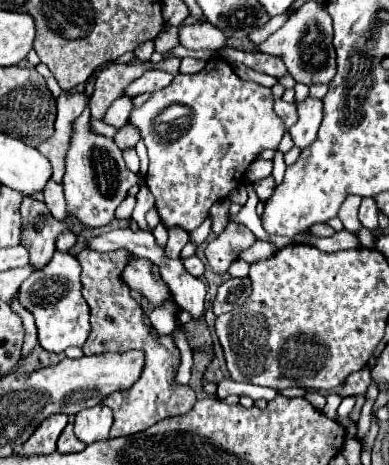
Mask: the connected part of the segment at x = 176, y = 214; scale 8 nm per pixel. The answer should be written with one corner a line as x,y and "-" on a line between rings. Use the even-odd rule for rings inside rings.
221,57
207,61
205,69
193,75
175,75
167,89
144,93
132,98
134,109
127,119
129,125
137,127
141,141
149,153
149,171
145,177
147,187
155,197
155,205
161,217
161,223
171,227
181,227
187,233
197,229
215,201
221,201
229,195
231,189
243,183
245,169
259,157
265,149
277,149
281,137
285,135
285,123
273,113
273,95
269,87
263,87
253,81
239,79
231,65
-
169,105
181,105
185,115
165,121
163,113

